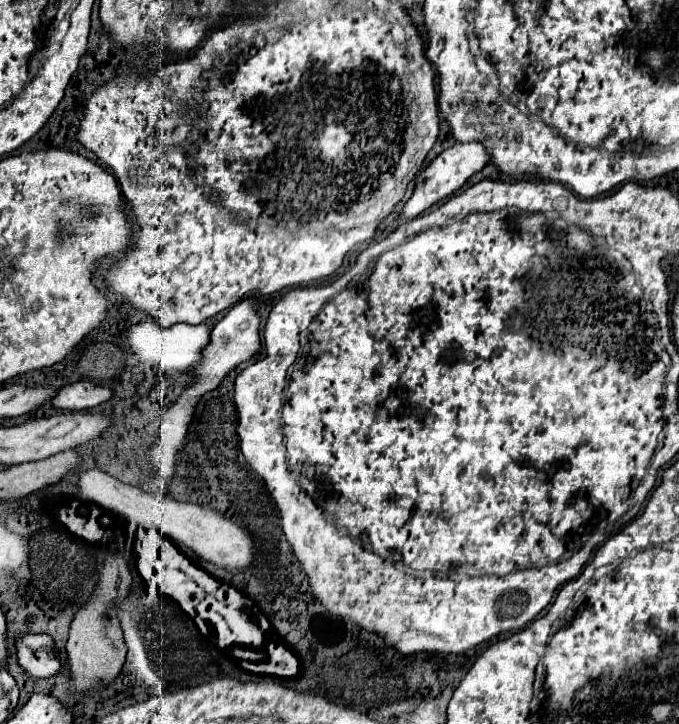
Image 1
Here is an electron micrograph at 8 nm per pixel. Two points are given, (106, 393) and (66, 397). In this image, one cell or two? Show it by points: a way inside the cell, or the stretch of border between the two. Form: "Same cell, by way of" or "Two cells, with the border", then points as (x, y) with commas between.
Same cell, by way of (86, 395)

